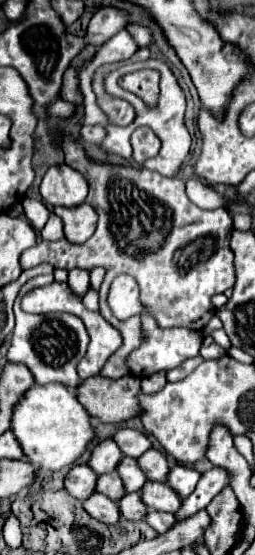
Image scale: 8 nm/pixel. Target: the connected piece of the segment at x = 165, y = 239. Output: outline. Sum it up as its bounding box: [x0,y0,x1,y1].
[20,136,234,380]

